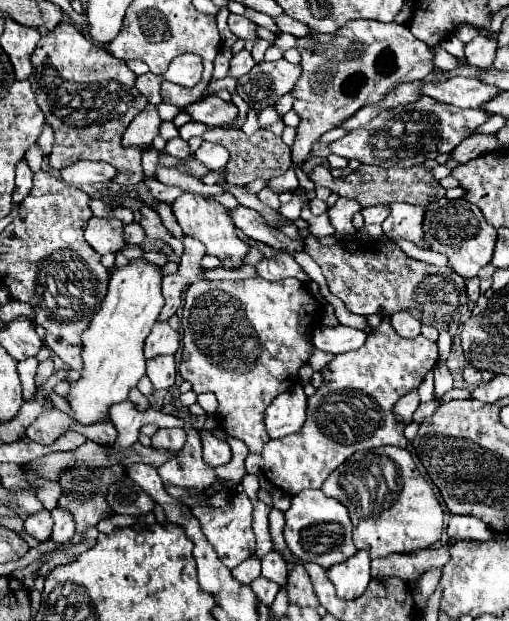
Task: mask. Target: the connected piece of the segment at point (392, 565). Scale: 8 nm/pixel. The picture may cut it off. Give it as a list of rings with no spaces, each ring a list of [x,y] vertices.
[[[450,539],[446,545],[438,549],[422,549],[412,555],[390,555],[374,559],[370,563],[370,573],[372,577],[402,577],[402,581],[412,583],[428,569],[444,567],[450,559],[448,549],[454,543],[458,543],[458,539]]]

